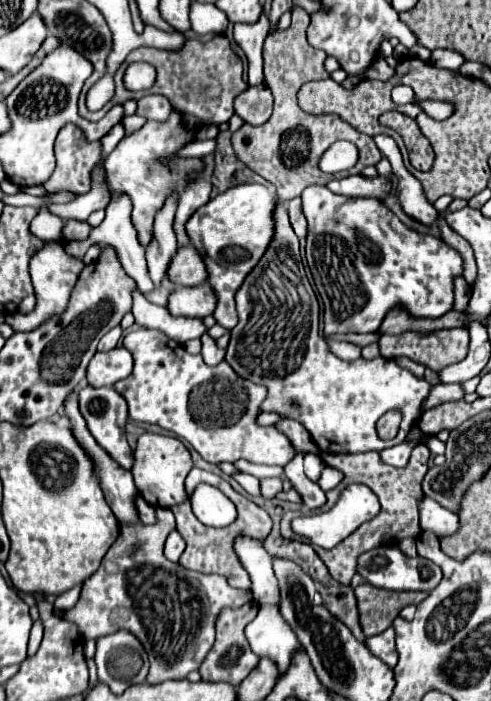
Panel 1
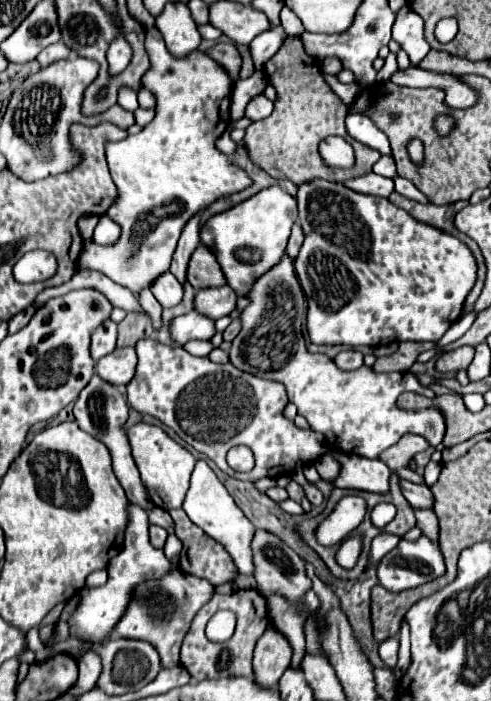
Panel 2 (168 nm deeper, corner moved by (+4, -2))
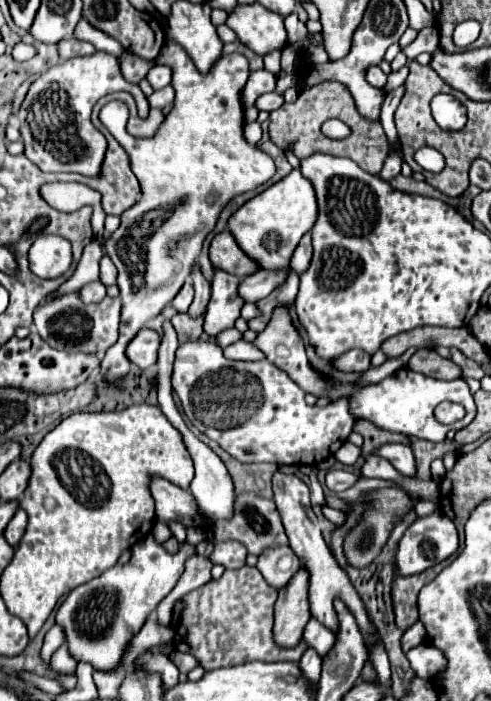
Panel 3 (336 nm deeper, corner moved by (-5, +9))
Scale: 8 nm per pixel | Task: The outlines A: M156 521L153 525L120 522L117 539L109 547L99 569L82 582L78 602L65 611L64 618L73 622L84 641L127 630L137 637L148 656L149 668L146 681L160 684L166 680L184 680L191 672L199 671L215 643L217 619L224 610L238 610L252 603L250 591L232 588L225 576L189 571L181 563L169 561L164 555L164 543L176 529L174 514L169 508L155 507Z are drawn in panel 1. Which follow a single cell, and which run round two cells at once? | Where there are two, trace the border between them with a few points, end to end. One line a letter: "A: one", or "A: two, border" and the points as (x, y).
A: one

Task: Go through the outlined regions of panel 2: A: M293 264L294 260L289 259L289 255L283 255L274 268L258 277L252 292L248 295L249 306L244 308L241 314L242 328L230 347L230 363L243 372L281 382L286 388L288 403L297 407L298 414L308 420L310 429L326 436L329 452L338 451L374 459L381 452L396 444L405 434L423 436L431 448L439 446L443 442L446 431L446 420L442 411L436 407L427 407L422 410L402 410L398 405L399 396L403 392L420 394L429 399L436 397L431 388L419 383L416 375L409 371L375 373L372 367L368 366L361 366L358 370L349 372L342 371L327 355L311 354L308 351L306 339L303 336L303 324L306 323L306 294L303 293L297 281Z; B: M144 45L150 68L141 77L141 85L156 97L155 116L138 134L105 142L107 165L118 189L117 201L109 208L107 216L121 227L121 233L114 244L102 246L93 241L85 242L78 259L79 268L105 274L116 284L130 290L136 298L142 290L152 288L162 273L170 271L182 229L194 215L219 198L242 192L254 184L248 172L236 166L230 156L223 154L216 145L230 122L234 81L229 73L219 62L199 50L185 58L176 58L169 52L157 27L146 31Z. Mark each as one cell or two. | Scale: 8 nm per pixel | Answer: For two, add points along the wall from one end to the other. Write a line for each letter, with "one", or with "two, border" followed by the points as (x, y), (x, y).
A: one
B: one

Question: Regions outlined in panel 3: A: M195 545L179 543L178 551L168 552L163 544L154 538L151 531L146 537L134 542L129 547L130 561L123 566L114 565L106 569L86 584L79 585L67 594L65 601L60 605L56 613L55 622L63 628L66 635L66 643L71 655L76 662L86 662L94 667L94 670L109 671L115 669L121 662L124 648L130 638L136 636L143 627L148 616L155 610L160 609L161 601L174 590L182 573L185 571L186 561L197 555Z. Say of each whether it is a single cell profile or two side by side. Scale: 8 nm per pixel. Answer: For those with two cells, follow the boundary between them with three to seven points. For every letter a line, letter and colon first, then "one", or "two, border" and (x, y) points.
A: one

